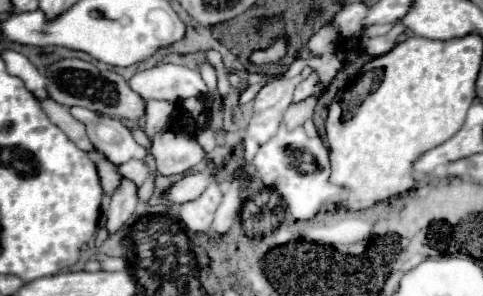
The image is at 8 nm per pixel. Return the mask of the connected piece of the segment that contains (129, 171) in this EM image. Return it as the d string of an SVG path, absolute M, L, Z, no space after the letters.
M130 159L128 163L124 163L120 167L120 173L122 173L122 177L130 179L134 185L142 187L142 183L148 177L148 165L144 161L140 161L140 159Z

